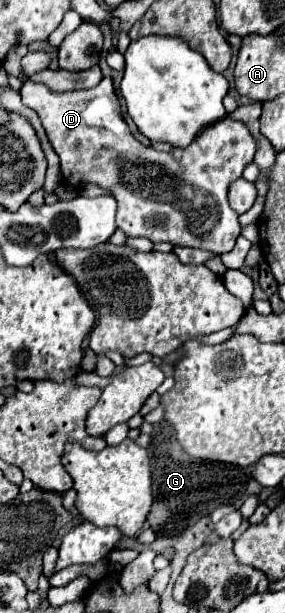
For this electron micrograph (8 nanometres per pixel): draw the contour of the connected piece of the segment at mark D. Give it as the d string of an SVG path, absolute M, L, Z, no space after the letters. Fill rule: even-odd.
M104 77L92 89L66 91L66 93L50 93L50 89L42 83L26 81L22 91L22 103L34 109L46 129L46 135L60 157L60 171L68 185L84 187L94 183L114 195L118 201L118 227L130 237L146 237L152 243L168 241L172 245L182 247L198 247L214 251L222 255L230 251L240 235L240 223L234 209L228 205L228 187L232 181L242 177L246 165L254 161L258 141L250 133L248 125L242 121L234 121L230 117L220 119L218 123L206 127L194 143L186 149L172 149L170 153L156 151L152 147L144 147L136 141L122 119L120 101L114 93L114 85L110 77Z

